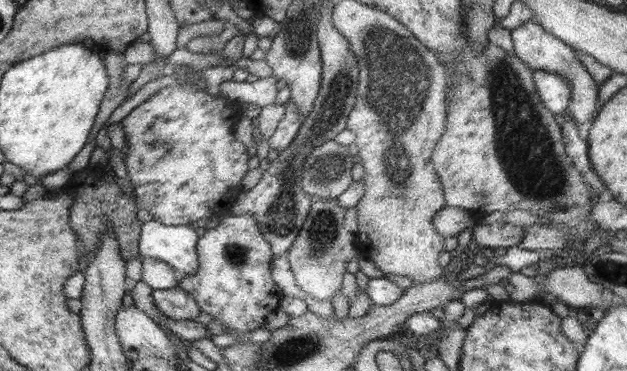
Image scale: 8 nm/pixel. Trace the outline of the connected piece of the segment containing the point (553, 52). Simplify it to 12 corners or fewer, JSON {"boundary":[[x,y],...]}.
{"boundary":[[535,21],[511,35],[515,54],[534,71],[565,77],[578,125],[593,123],[599,99],[574,48]]}

